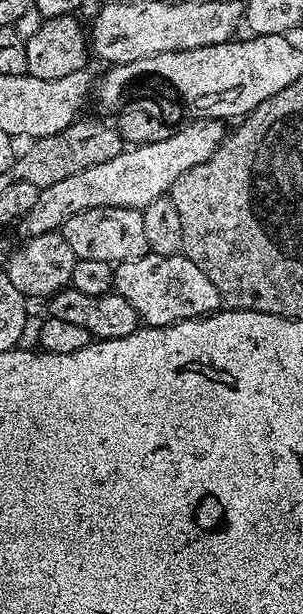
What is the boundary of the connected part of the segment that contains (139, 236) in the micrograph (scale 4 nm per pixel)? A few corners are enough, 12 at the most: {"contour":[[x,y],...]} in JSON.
{"contour":[[84,209],[60,234],[75,259],[151,254],[139,209]]}

